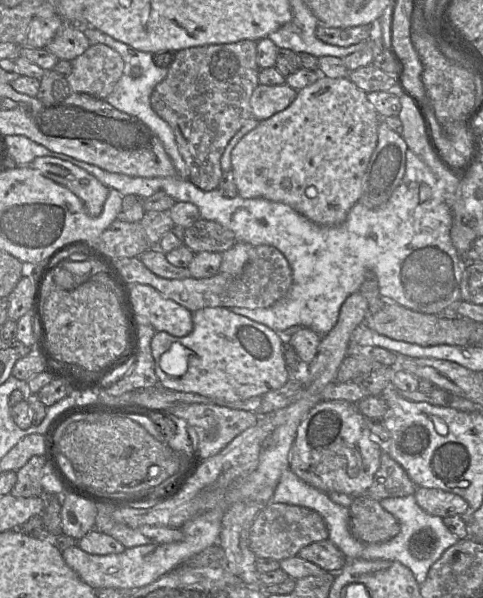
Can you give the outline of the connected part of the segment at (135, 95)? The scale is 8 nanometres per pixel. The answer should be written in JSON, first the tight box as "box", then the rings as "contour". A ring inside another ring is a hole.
{"box":[80,26,189,179],"contour":[[[92,26],[80,28],[83,28],[83,33],[89,39],[90,45],[104,44],[109,46],[110,48],[117,51],[124,61],[123,74],[119,81],[116,83],[113,91],[105,100],[114,108],[138,118],[145,125],[147,125],[148,128],[154,134],[156,134],[156,136],[161,141],[166,153],[170,157],[176,169],[177,177],[181,179],[188,179],[189,171],[185,161],[183,160],[183,157],[178,150],[175,135],[171,127],[152,109],[150,103],[150,97],[155,86],[167,76],[168,69],[166,67],[164,68],[156,66],[153,62],[152,53],[136,50],[123,42],[115,40],[111,36],[95,29]],[[136,66],[141,68],[141,75],[135,78],[132,76],[131,72],[132,68]]]}

